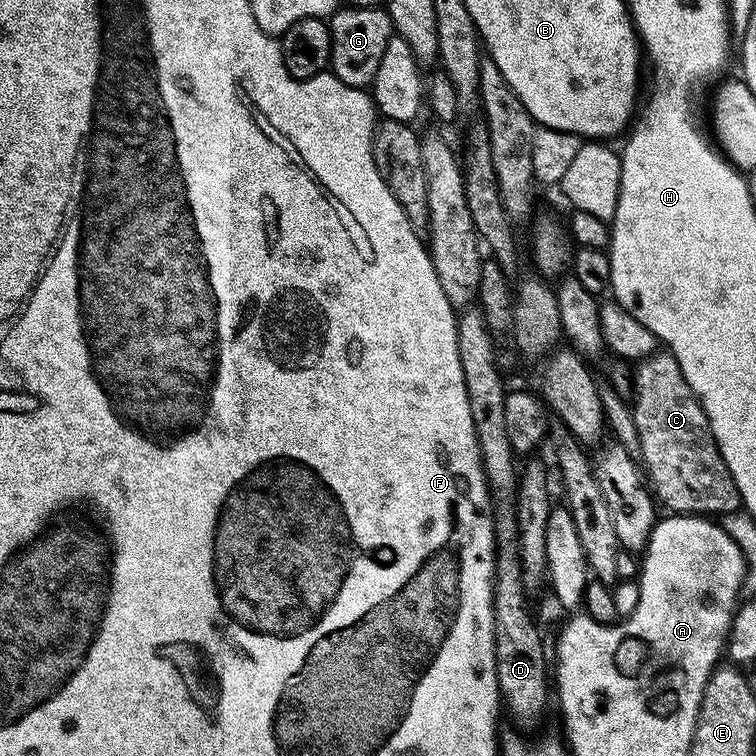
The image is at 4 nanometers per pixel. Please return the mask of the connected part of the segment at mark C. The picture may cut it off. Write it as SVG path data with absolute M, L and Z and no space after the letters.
M658 350L635 368L630 407L638 428L638 458L653 497L672 514L707 514L716 518L736 512L741 507L738 486L718 450L706 410L702 410L700 399L690 390L686 374L682 374L682 366L678 366L671 352Z

